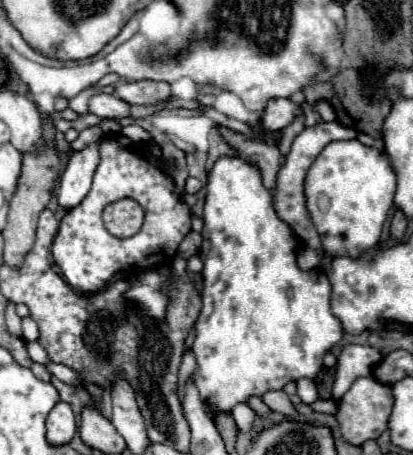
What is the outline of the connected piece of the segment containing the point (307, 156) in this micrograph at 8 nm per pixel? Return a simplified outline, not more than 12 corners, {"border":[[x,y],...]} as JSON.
{"border":[[338,122],[304,128],[278,174],[278,216],[322,252],[304,198],[306,172],[334,140],[356,138]]}

